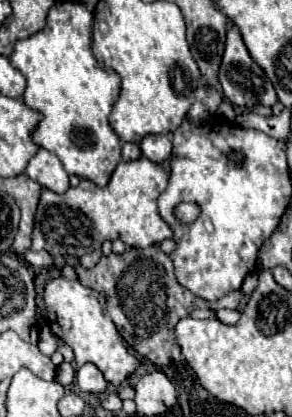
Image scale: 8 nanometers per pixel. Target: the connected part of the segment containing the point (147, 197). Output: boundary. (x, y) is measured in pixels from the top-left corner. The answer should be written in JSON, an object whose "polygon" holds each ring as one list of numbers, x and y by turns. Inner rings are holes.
{"polygon":[[139,157,137,161,121,161,109,183,105,187,97,187,89,179,81,179,77,187,69,187,67,193,59,195,49,189,43,189,39,207,35,213,33,227,33,245,35,251,49,251,51,255,73,255,83,257,103,245,103,241,121,239,131,247,151,247,171,237,171,229,159,217,157,197,165,191,169,175,163,167,149,161,147,157],[71,209,81,213,71,213]]}

